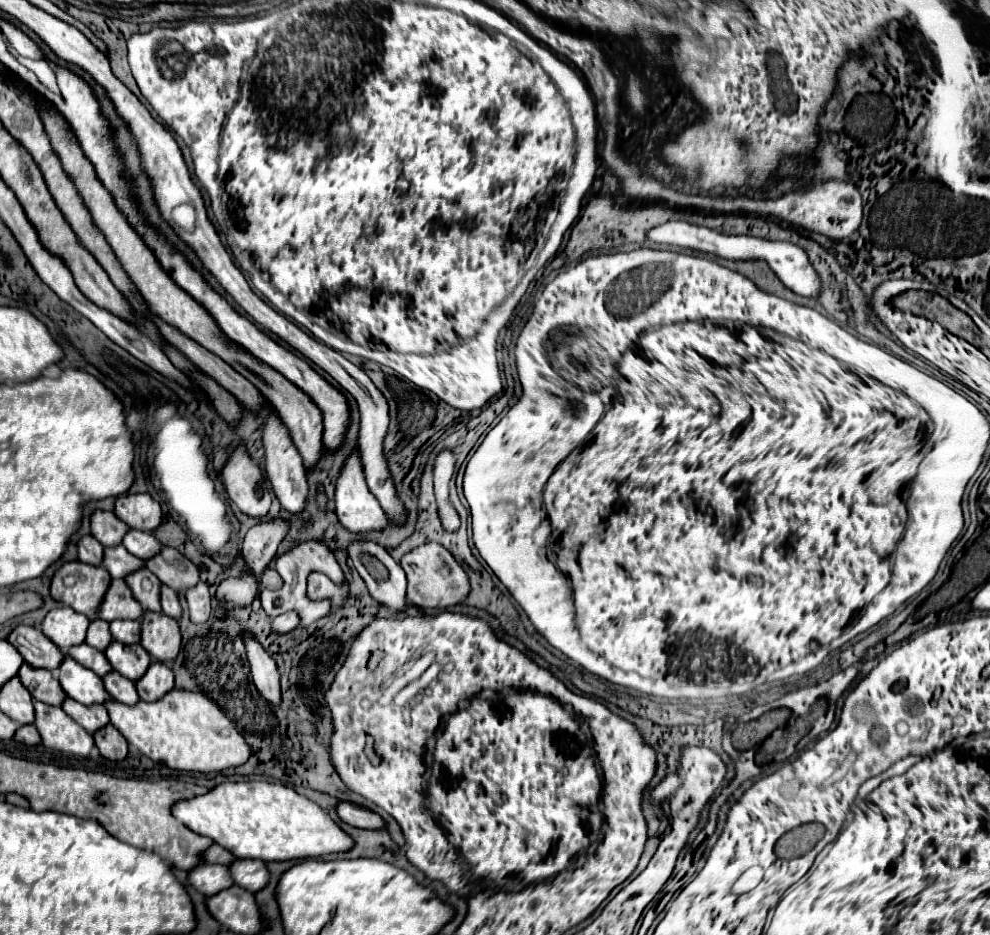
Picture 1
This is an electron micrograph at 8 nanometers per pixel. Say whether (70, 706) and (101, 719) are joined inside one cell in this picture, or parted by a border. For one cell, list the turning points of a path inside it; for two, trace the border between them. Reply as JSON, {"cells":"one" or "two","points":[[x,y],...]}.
{"cells":"one","points":[[92,712],[99,712]]}

